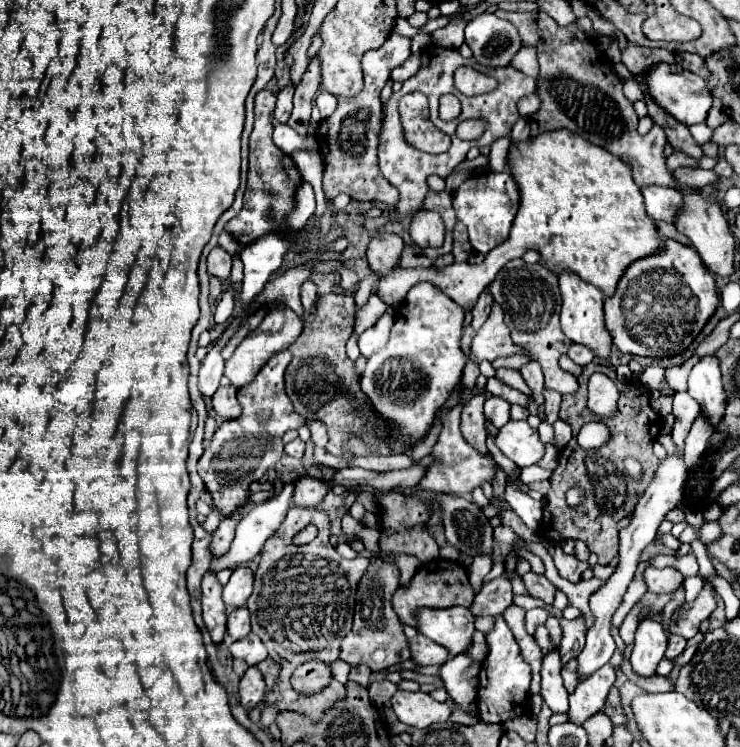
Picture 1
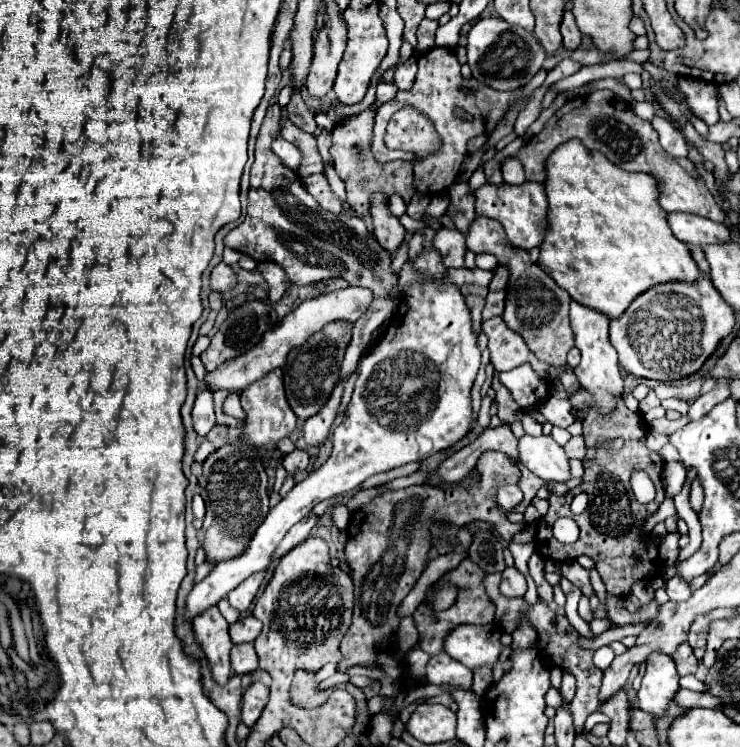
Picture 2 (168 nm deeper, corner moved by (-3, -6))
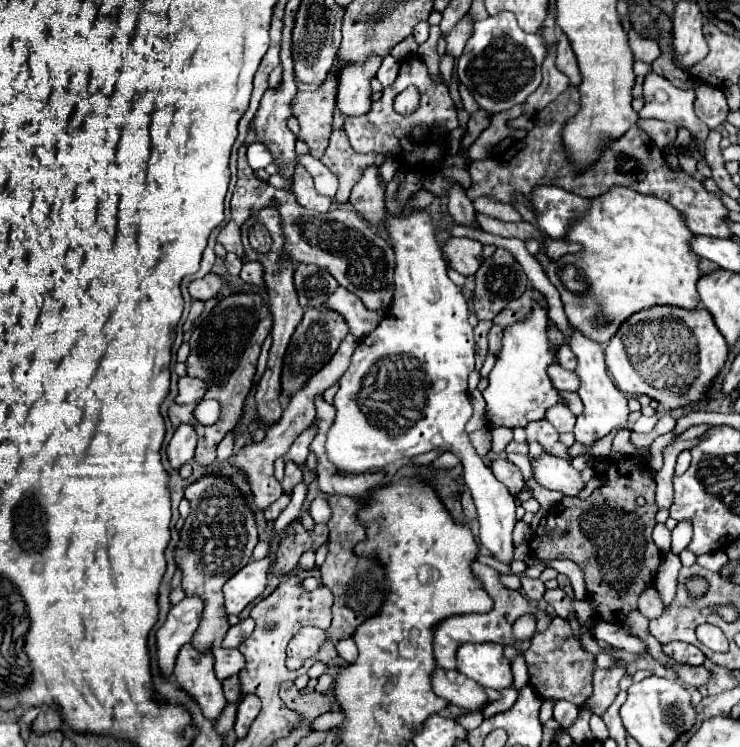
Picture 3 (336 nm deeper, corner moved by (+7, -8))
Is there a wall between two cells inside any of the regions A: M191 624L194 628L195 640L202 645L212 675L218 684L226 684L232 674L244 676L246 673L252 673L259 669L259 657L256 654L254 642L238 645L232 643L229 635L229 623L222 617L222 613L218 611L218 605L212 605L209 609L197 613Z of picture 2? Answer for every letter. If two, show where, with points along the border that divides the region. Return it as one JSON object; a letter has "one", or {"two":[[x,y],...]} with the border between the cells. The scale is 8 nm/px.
{"A":{"two":[[234,644],[229,652],[230,667],[233,673]]}}

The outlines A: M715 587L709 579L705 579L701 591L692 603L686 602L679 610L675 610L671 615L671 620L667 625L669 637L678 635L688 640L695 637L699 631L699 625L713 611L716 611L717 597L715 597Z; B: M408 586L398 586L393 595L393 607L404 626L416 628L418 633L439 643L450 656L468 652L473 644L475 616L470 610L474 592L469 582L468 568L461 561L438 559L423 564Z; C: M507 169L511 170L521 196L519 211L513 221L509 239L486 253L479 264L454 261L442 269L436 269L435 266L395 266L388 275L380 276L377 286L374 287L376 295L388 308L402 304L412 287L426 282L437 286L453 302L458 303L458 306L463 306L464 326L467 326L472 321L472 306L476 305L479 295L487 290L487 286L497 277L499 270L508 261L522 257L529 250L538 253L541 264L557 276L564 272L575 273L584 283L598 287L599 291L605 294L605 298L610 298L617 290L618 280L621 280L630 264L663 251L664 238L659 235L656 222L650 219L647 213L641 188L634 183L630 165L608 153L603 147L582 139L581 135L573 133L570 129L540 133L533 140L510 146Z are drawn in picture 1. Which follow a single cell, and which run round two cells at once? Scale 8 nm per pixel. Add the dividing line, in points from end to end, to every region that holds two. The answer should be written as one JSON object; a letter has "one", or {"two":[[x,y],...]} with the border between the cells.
{"A":"one","B":{"two":[[469,608],[459,605],[446,608],[422,607],[415,614],[416,627]]},"C":"one"}

